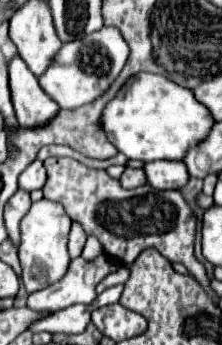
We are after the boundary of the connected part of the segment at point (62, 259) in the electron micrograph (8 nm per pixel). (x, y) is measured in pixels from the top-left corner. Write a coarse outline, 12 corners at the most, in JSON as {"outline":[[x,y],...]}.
{"outline":[[38,200],[20,222],[28,292],[64,276],[70,218]]}

